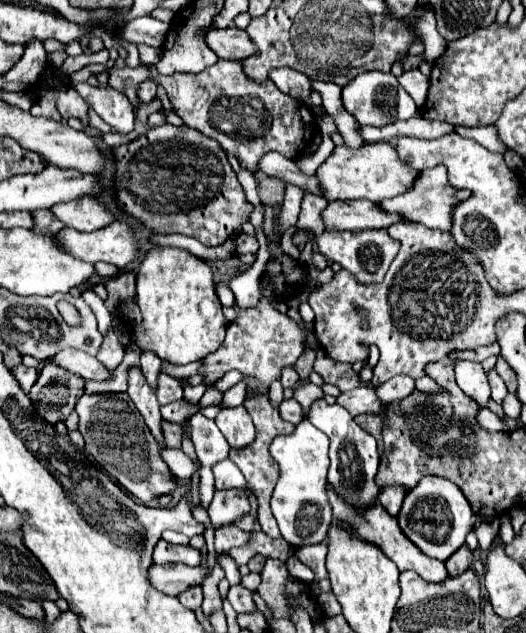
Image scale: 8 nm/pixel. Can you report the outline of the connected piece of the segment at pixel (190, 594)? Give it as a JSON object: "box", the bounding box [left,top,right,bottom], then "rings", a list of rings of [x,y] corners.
{"box":[178,586,202,610],"rings":[[[190,586],[190,588],[186,588],[184,592],[178,594],[178,600],[180,600],[186,608],[196,610],[196,608],[202,604],[202,586],[200,586],[200,588],[198,588],[198,586]]]}

